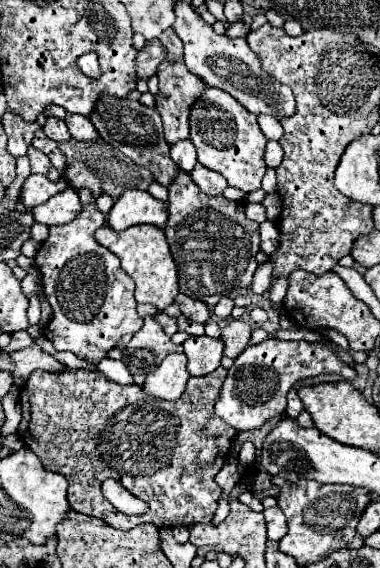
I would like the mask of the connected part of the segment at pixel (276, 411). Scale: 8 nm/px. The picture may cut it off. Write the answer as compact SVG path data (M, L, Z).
M267 338L261 344L247 346L235 358L221 386L221 394L215 404L215 414L237 432L261 428L267 420L285 412L285 396L297 380L327 372L337 372L346 380L353 380L357 375L353 368L341 362L327 346L319 342L285 342L277 338Z

